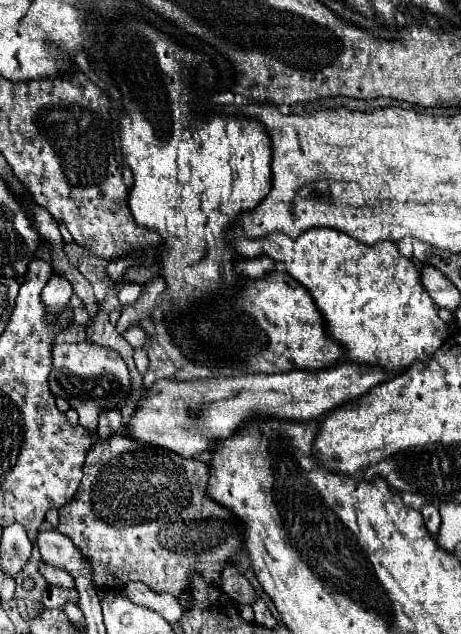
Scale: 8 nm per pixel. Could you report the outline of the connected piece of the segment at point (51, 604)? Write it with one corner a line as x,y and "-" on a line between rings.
48,586
48,590
44,590
44,606
46,608
64,608
64,604
68,600
76,600
78,594
76,590
64,590
60,586

